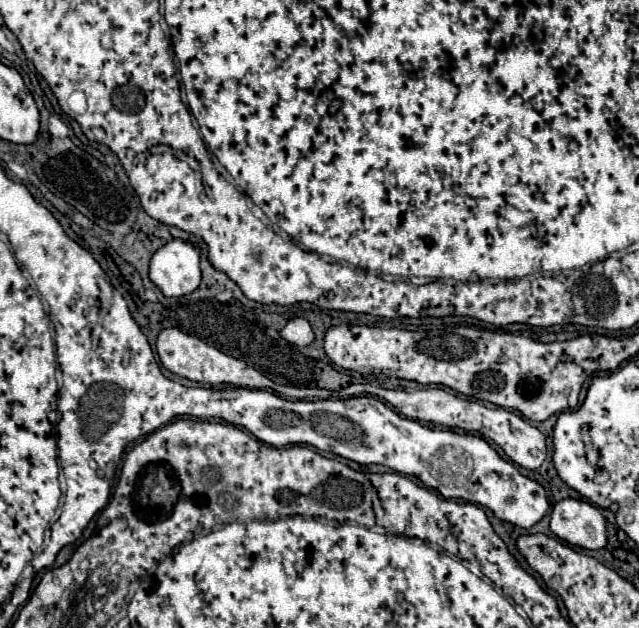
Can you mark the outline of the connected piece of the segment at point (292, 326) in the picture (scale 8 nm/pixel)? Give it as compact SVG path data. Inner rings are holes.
M291 319L283 327L281 337L287 339L289 343L293 343L293 345L299 345L299 347L311 345L315 341L315 333L313 333L313 329L311 329L307 319Z

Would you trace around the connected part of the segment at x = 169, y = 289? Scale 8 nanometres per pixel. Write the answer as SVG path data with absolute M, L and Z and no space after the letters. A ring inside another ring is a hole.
M173 239L151 257L149 277L167 297L193 293L201 283L199 249L187 241Z

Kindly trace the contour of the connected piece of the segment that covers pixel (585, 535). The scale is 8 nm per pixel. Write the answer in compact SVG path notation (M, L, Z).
M561 499L551 511L551 531L569 545L601 549L607 543L605 519L597 507L581 499Z

